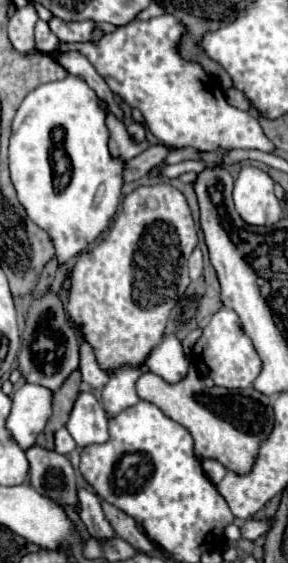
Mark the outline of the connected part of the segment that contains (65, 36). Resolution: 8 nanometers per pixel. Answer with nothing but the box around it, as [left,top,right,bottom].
[49,18,113,42]

